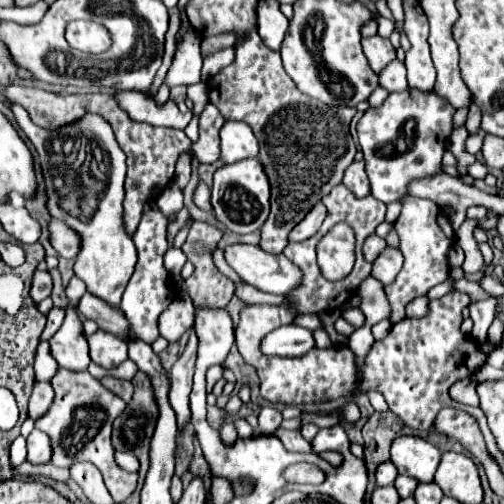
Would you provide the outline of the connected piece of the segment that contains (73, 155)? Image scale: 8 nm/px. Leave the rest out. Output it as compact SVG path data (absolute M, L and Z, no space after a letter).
M11 105L15 119L23 133L29 137L33 143L39 161L41 161L41 171L45 179L45 193L47 193L47 211L53 219L61 219L67 225L71 225L79 235L81 235L81 247L73 265L73 271L79 279L85 281L87 291L101 297L109 305L119 305L123 291L129 283L129 277L133 275L135 267L135 245L133 239L127 235L125 225L123 225L123 181L125 181L125 153L117 145L117 139L113 135L111 125L101 117L101 115L83 115L77 123L59 127L59 129L43 129L37 127L31 119L29 113L21 105Z

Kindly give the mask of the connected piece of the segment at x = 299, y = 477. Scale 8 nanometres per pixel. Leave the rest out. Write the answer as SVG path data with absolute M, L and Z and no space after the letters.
M297 463L297 465L287 467L283 471L283 477L287 481L295 481L295 483L321 483L323 471L315 465L309 465L309 463Z

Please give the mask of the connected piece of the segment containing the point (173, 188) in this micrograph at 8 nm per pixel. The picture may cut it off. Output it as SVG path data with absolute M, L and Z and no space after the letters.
M169 183L169 187L165 187L165 191L159 195L157 205L161 207L163 215L171 215L181 211L183 207L183 191L179 189L177 183Z

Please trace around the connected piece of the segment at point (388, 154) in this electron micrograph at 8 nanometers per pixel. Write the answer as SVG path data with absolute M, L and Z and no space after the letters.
M405 89L401 93L391 93L381 107L365 111L365 115L357 123L357 135L359 135L363 159L367 163L371 195L375 199L381 199L383 203L397 201L407 193L407 185L413 179L429 177L429 175L435 175L441 171L441 157L447 149L447 141L453 131L453 123L451 123L453 113L455 113L455 109L445 99L433 95L433 91L425 93L419 89Z

